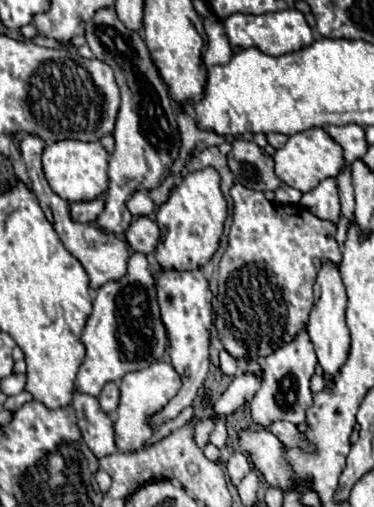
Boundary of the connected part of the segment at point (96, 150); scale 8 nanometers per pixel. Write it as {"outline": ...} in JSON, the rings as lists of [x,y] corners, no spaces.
{"outline":[[[63,140],[45,146],[43,150],[43,172],[51,190],[67,202],[89,202],[105,194],[107,190],[107,158],[109,154],[99,142]]]}

